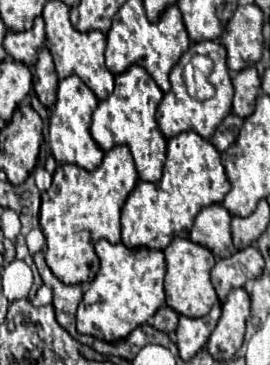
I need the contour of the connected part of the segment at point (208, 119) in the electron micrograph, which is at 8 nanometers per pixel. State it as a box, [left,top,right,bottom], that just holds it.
[157,41,233,139]

